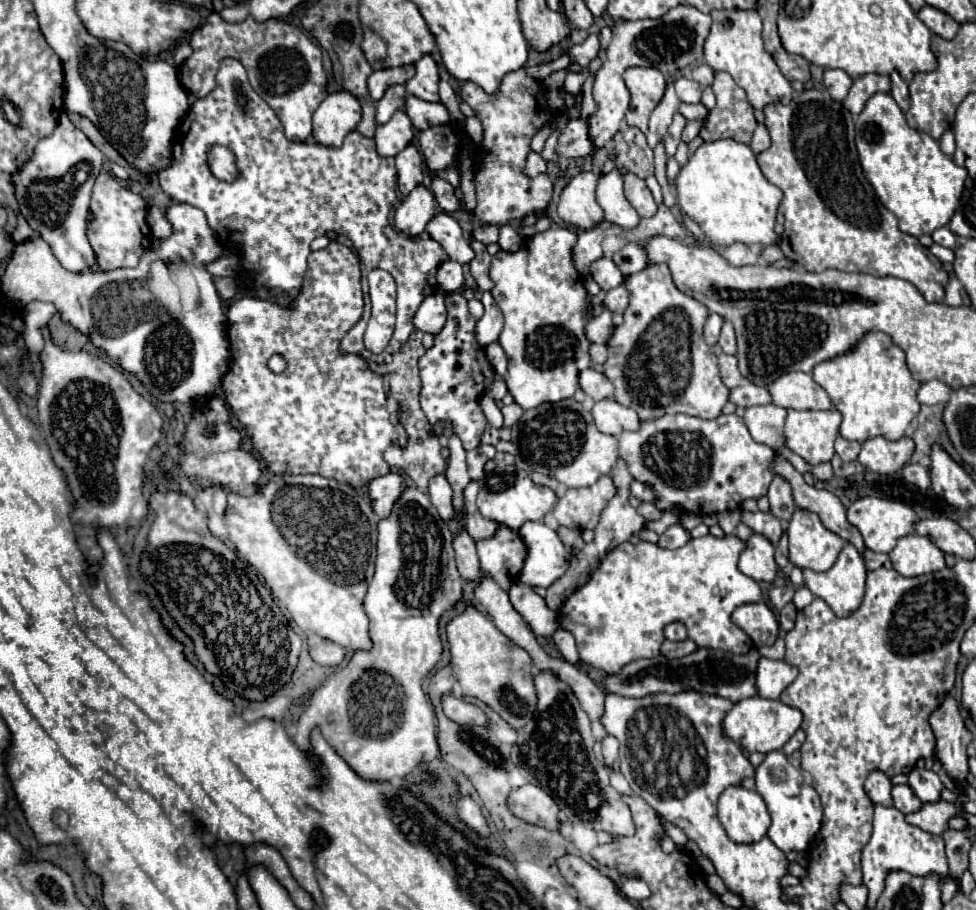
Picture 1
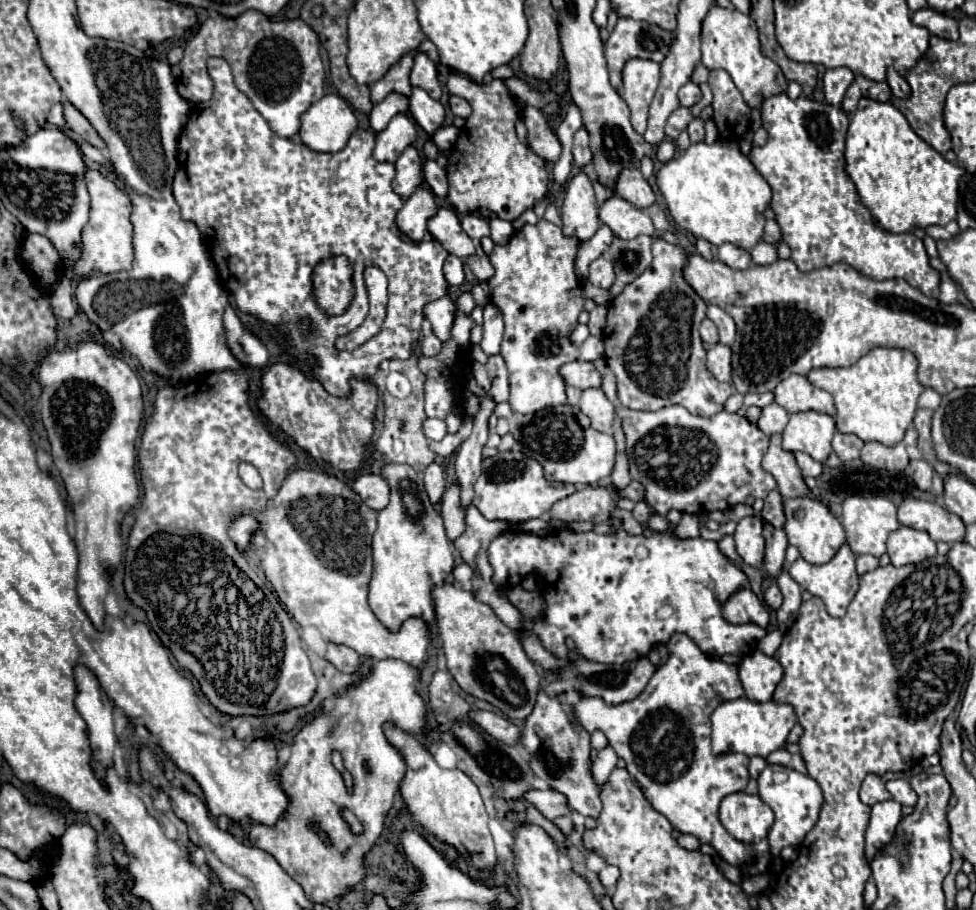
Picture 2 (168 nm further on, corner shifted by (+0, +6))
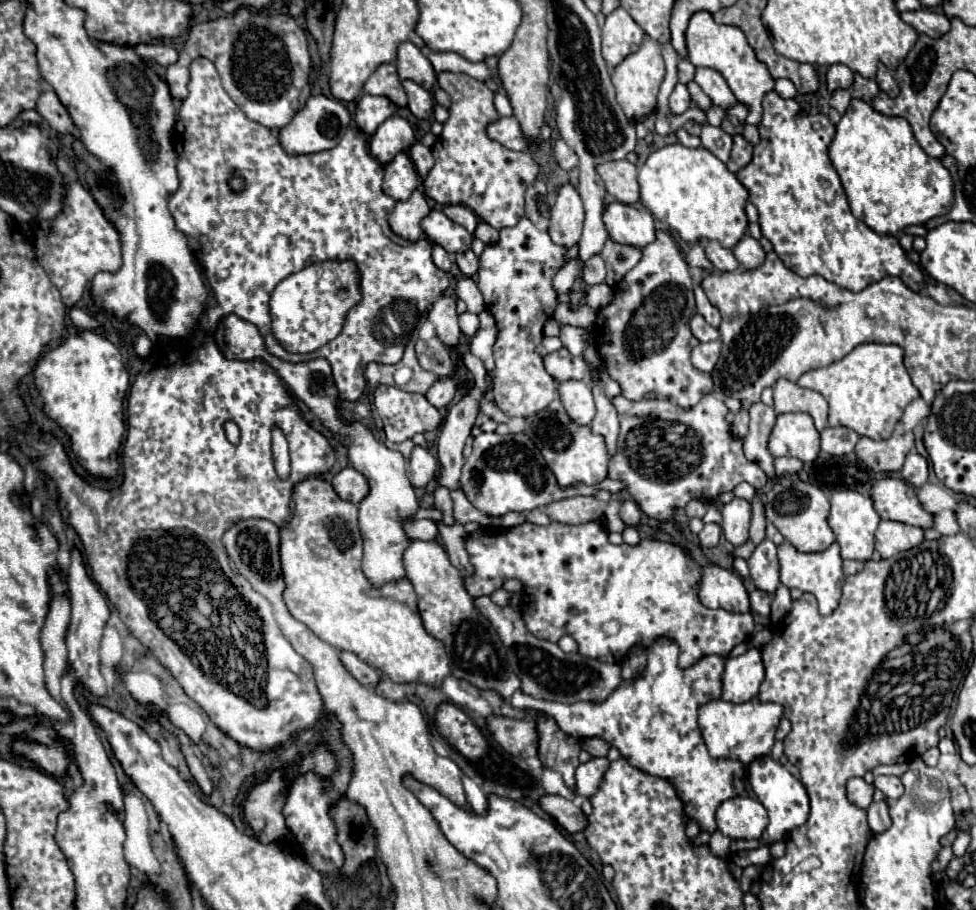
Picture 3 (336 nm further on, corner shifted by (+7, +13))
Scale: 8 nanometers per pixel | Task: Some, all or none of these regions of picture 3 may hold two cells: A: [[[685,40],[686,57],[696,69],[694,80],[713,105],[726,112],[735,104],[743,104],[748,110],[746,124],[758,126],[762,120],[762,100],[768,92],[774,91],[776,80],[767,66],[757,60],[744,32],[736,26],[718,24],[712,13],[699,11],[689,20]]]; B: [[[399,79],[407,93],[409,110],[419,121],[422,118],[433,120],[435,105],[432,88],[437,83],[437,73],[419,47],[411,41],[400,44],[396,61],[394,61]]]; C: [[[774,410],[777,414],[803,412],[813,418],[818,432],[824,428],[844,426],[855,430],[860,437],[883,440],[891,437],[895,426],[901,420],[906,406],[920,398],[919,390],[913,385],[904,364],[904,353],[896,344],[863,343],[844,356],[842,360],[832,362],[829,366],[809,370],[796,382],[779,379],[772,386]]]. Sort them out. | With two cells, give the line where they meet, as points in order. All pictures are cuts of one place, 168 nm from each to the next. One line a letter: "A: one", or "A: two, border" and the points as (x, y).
A: two, border (696, 69), (698, 67), (714, 69), (722, 77), (738, 102)
B: two, border (402, 81), (410, 79), (431, 91)
C: two, border (795, 383), (816, 391), (826, 401), (828, 426)

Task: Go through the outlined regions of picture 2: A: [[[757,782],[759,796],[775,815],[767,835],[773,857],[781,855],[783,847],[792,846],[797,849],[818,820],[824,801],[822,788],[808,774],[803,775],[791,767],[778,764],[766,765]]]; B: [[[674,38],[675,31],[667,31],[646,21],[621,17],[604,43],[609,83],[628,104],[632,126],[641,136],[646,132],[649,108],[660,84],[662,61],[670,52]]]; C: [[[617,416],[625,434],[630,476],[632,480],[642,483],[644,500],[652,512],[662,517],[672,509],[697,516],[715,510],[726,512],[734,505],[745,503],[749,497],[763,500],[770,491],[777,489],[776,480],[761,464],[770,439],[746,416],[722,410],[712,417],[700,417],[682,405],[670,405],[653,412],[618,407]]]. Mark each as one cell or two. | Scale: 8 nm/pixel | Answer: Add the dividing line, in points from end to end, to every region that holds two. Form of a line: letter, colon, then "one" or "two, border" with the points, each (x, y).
A: one
B: two, border (660, 64), (646, 58), (631, 58), (622, 67), (620, 72), (622, 78), (620, 92)
C: one

